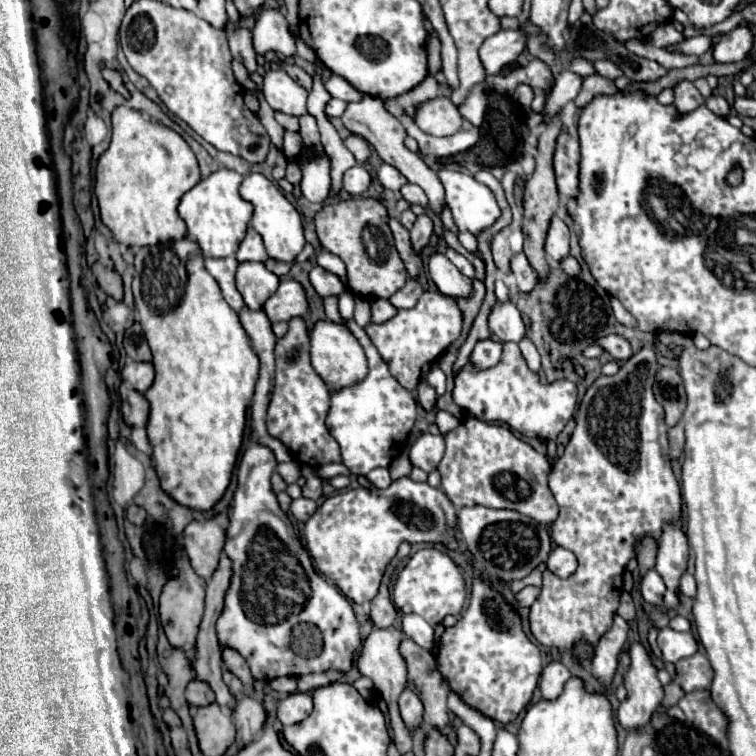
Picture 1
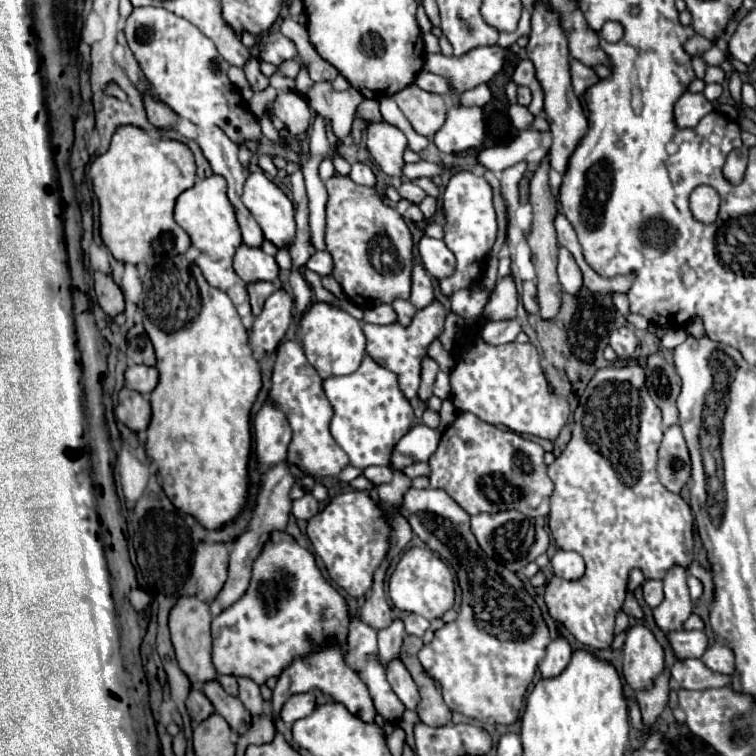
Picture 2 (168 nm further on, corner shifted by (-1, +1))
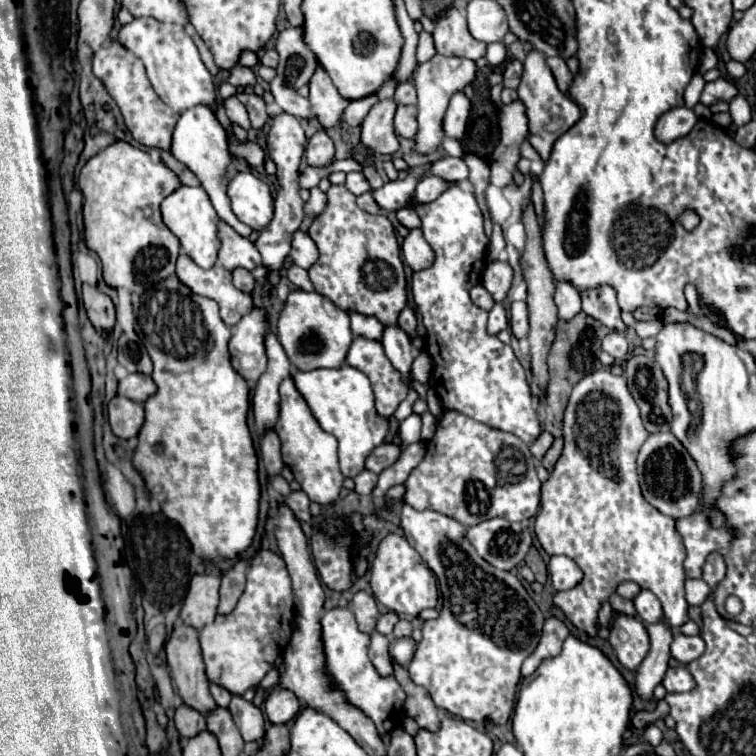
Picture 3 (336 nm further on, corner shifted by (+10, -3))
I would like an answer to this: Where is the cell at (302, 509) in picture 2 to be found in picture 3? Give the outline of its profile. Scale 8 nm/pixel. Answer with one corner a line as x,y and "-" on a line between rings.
292,491
288,497
286,497
286,505
290,507
290,511
294,513
294,517
298,521
312,521
312,515
308,511
308,505
310,505
310,499
304,491

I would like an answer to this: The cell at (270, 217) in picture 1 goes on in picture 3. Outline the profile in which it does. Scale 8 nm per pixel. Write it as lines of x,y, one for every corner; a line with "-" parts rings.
238,172
228,183
228,197
232,201
234,215
254,231
262,233
274,213
274,199
270,187
254,177
252,172

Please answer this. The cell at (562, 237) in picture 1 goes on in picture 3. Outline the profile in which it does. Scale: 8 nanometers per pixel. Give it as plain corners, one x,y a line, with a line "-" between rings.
556,281
556,295
554,295
558,315
562,319
572,319
580,311
580,295
576,287
568,281

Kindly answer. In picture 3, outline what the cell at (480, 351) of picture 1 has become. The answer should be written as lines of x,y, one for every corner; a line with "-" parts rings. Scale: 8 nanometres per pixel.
494,305
492,311
488,313
488,335
498,335
502,329
508,327
506,311
502,305

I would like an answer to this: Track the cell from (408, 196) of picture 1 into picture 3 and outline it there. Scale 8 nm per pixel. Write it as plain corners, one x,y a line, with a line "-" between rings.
428,165
412,167
406,179
400,179
400,181
388,181
388,183
382,185
380,189
372,191
376,203
378,203
380,207
388,209
388,211
396,211
396,209
414,205
414,189
416,189
418,177
420,177
426,169
428,169

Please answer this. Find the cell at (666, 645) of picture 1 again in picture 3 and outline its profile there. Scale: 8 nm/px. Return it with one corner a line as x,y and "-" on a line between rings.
674,633
674,641
672,641
674,659
678,659
680,663
690,663
690,661
698,659
702,653
704,653
704,641
700,635
688,637
682,633

